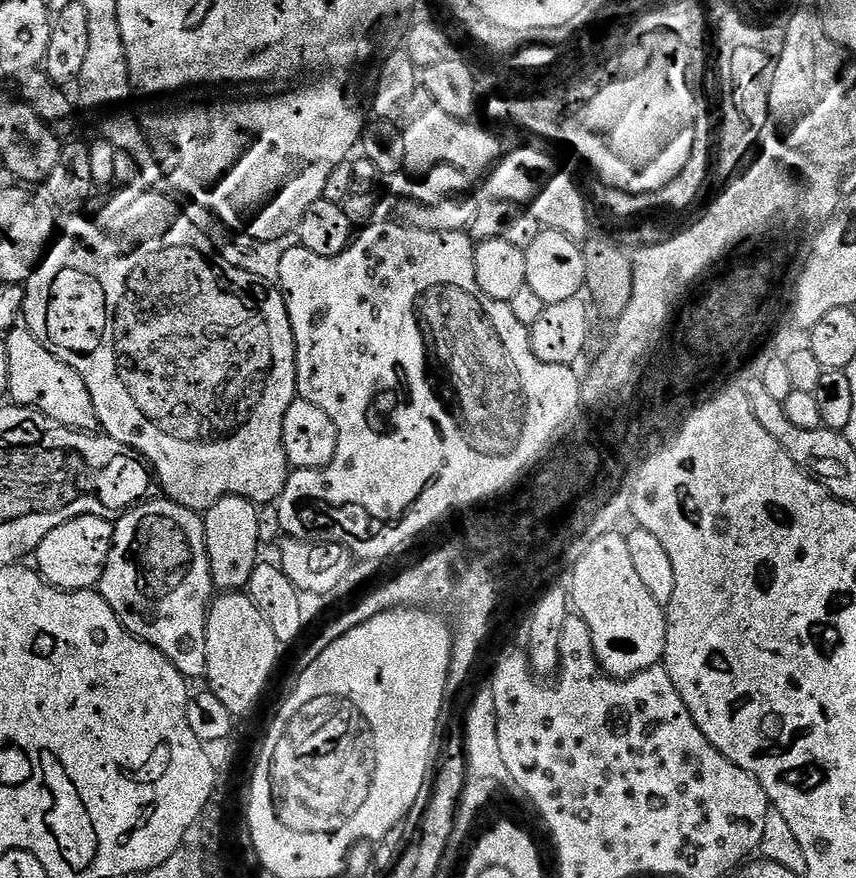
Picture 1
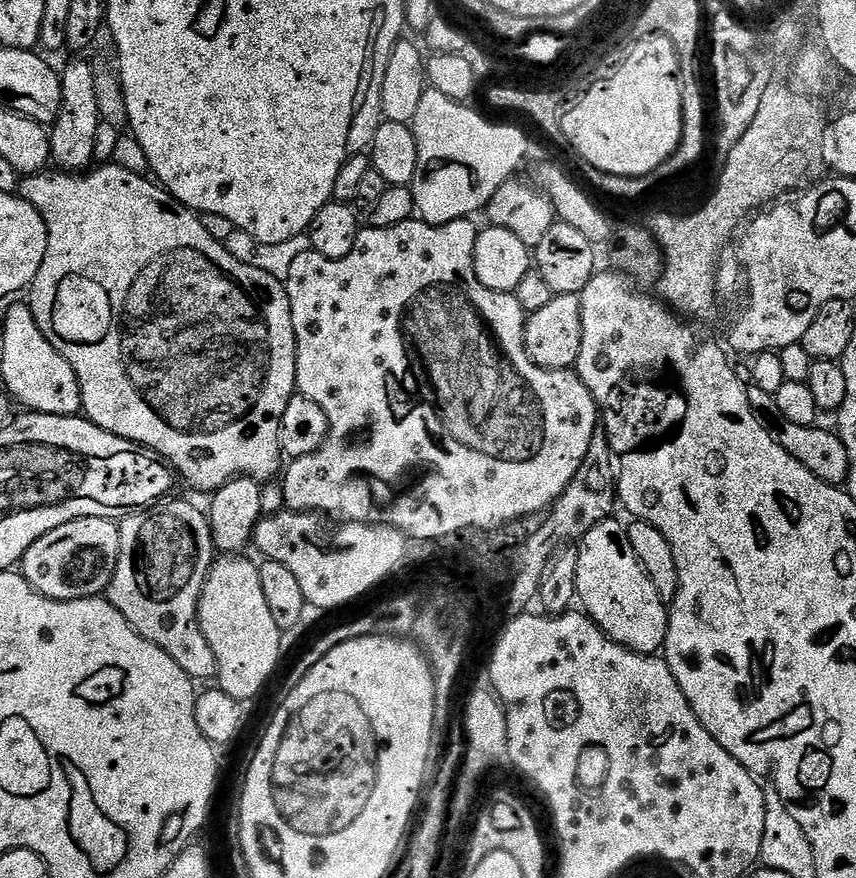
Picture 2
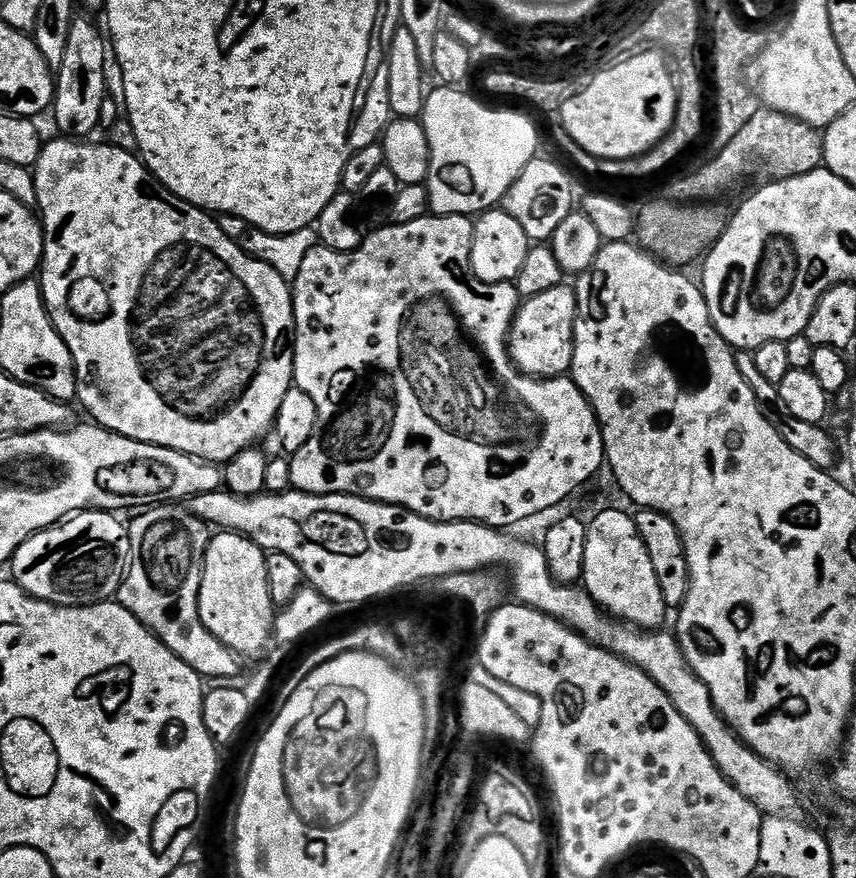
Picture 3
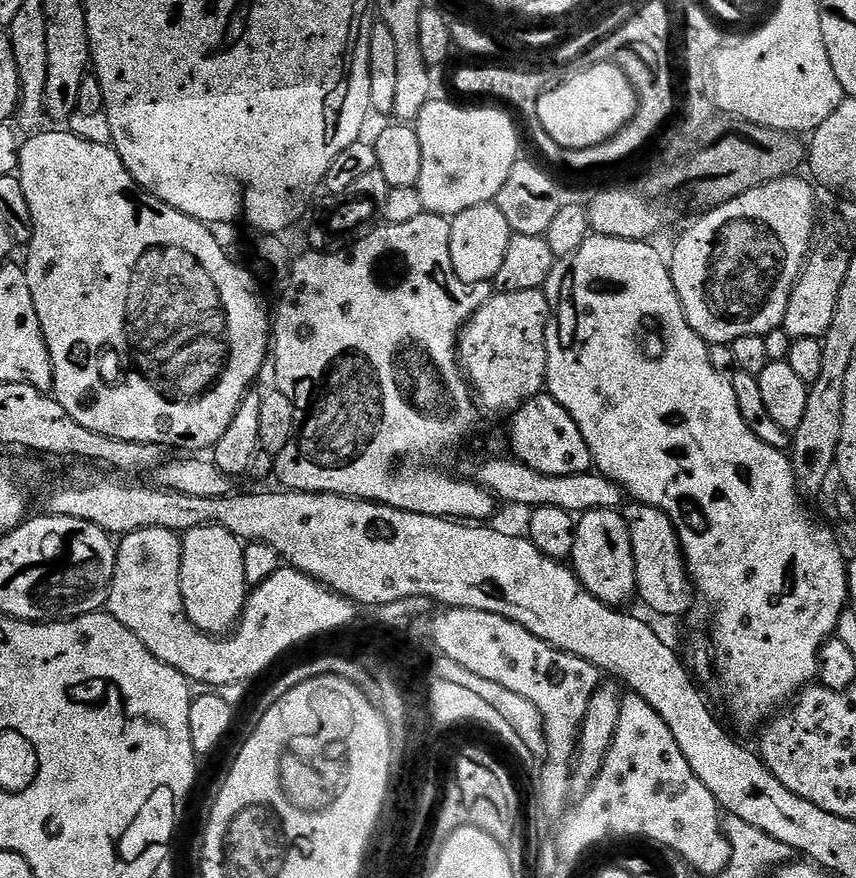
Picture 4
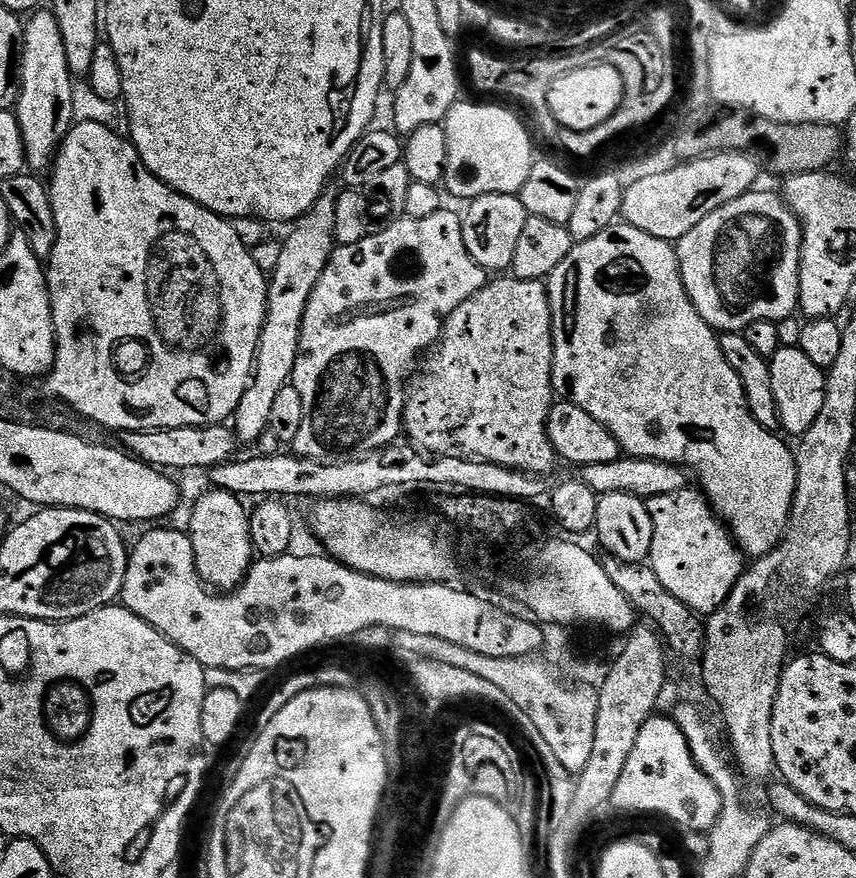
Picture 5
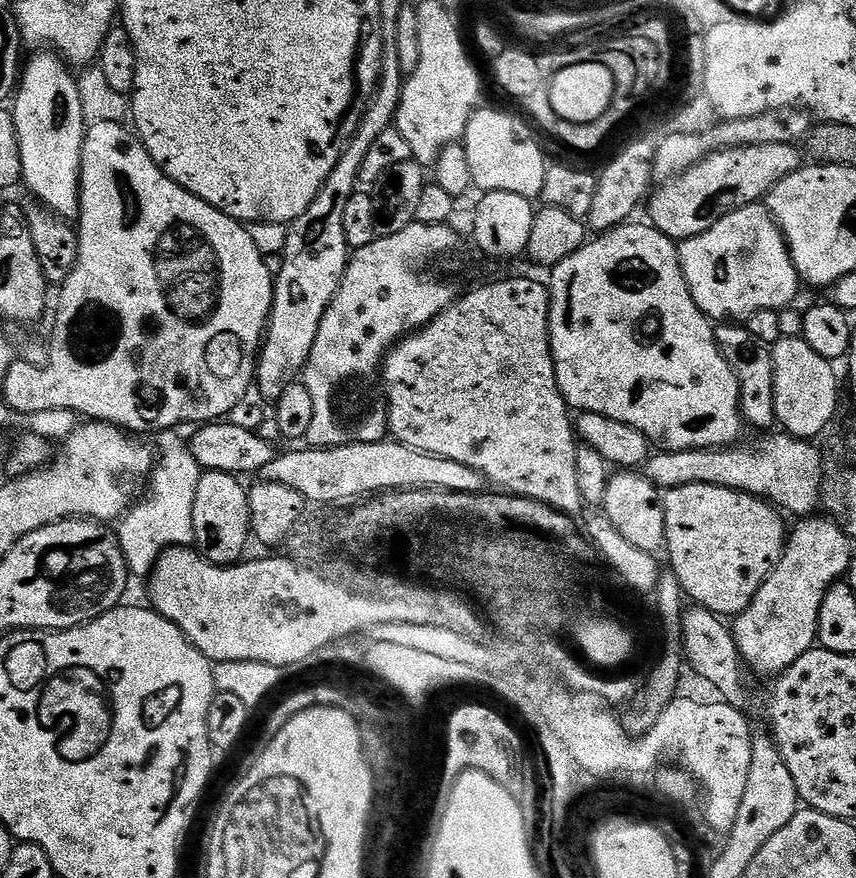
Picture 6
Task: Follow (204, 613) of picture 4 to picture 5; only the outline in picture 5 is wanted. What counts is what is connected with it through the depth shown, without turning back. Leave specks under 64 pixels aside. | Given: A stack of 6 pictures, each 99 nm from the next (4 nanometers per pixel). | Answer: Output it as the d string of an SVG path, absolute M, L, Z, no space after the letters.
M211 490L192 508L192 517L188 520L186 531L194 546L194 562L198 566L198 574L204 583L213 590L231 590L237 588L248 576L254 563L254 547L252 544L252 521L250 512L244 509L245 501L232 492Z

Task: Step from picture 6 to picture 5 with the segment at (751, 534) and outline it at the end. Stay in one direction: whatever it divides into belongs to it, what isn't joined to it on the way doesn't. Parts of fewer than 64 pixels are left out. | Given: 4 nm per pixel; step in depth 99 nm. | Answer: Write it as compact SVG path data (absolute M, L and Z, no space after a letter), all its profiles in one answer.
M687 487L646 501L652 519L650 566L674 598L707 618L727 602L728 595L744 575L746 556L729 525L716 515L703 491L692 491Z

